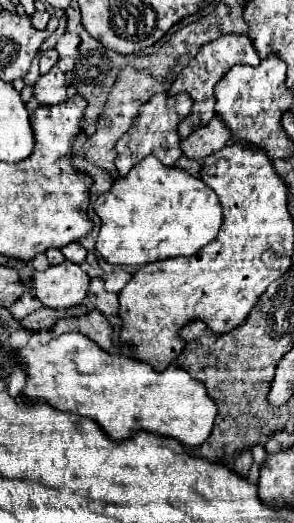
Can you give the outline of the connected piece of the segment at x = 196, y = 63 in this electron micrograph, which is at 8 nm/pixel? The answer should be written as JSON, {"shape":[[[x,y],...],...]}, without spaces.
{"shape":[[[229,33],[229,35],[223,35],[223,37],[219,37],[219,39],[203,45],[199,49],[199,53],[191,59],[191,63],[177,75],[175,83],[171,85],[171,89],[167,93],[169,95],[177,95],[177,93],[183,91],[183,93],[189,93],[191,95],[191,99],[193,99],[193,111],[187,117],[187,121],[193,125],[193,129],[197,129],[201,125],[207,125],[215,117],[215,95],[213,95],[213,87],[237,63],[245,63],[245,65],[257,67],[259,65],[259,57],[255,53],[255,47],[251,45],[251,37]]]}

